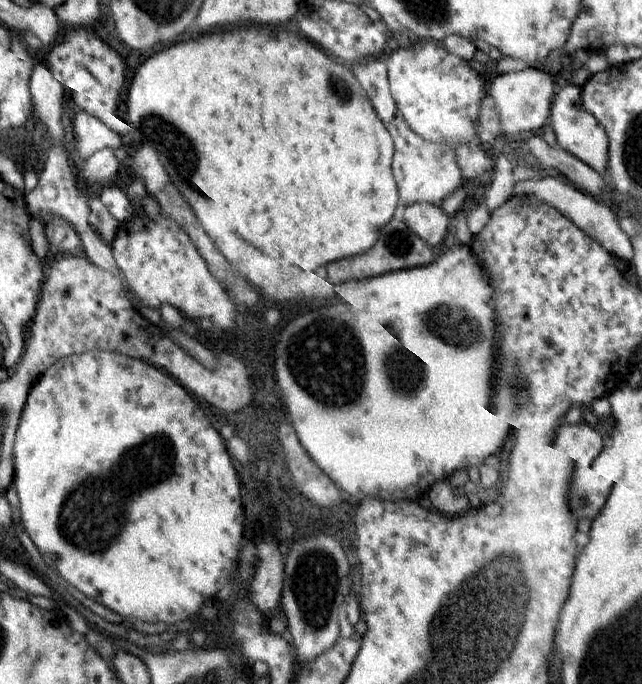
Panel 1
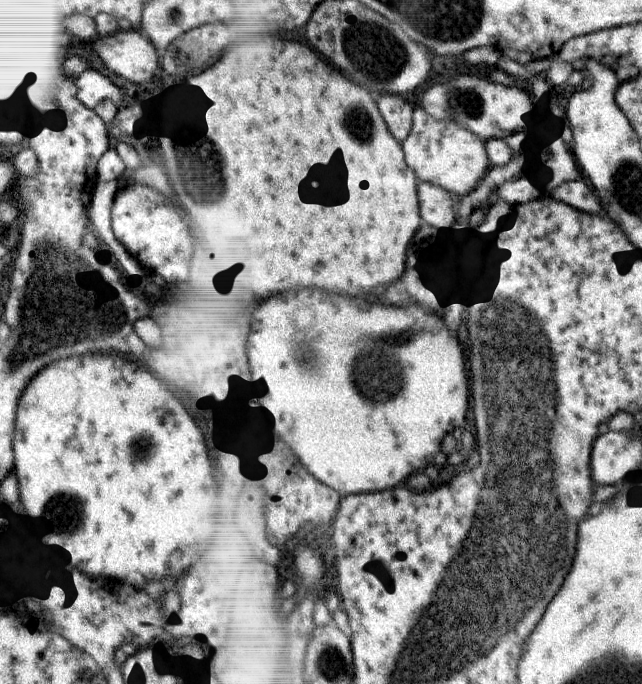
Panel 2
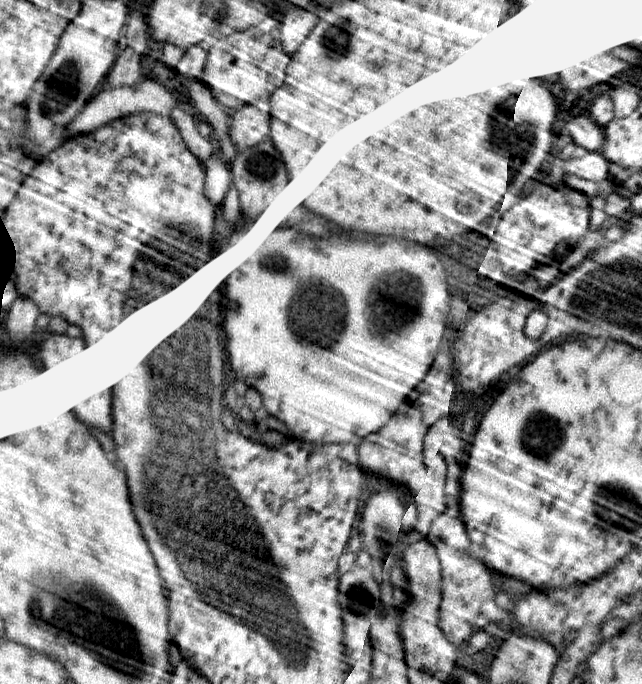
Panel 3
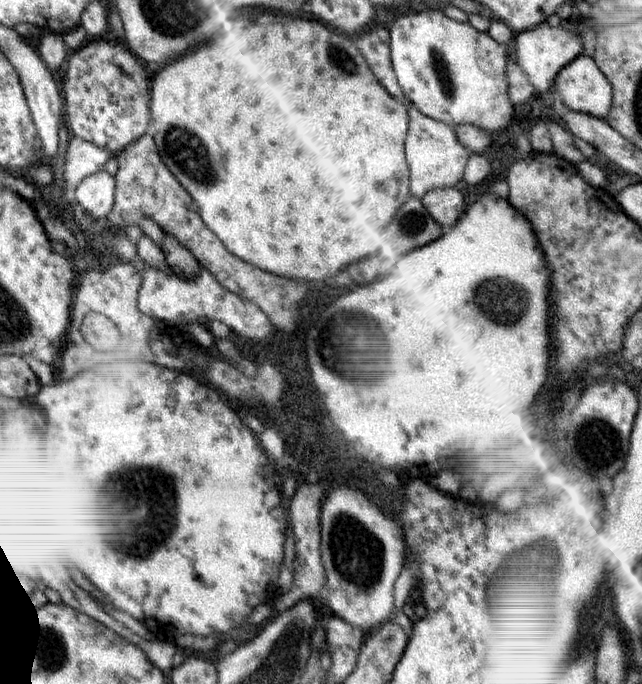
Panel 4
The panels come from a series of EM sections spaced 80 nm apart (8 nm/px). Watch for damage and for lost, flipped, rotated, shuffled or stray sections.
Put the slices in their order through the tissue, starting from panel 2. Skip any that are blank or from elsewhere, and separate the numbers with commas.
2, 3, 1, 4

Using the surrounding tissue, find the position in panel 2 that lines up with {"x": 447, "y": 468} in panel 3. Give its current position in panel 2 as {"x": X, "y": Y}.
{"x": 236, "y": 483}

